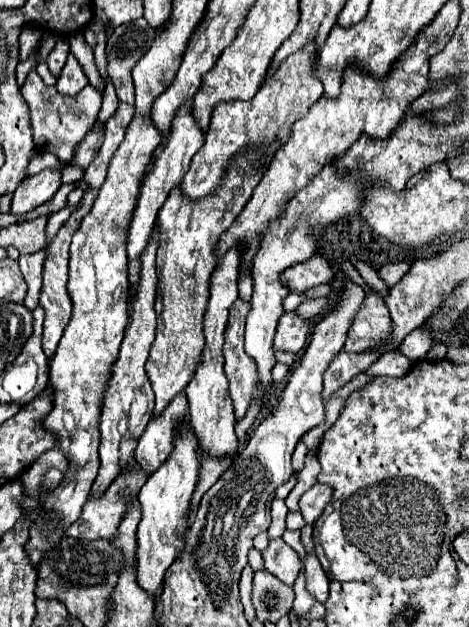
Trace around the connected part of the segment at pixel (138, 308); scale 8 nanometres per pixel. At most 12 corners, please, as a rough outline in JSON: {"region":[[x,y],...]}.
{"region":[[156,230],[142,254],[100,432],[94,498],[134,462],[136,392],[154,402],[144,372],[156,330]]}

